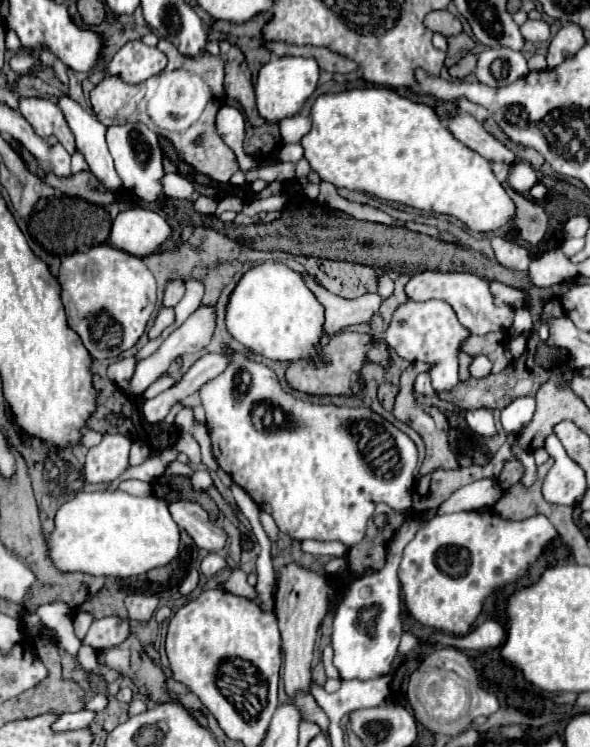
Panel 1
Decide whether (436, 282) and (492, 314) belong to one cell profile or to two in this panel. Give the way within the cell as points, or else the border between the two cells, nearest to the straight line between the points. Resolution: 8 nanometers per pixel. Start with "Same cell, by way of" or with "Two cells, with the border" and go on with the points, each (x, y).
Same cell, by way of (447, 280)

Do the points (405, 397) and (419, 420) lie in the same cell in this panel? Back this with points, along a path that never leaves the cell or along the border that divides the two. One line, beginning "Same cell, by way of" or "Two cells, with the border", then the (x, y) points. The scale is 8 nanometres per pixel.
Same cell, by way of (411, 410)

